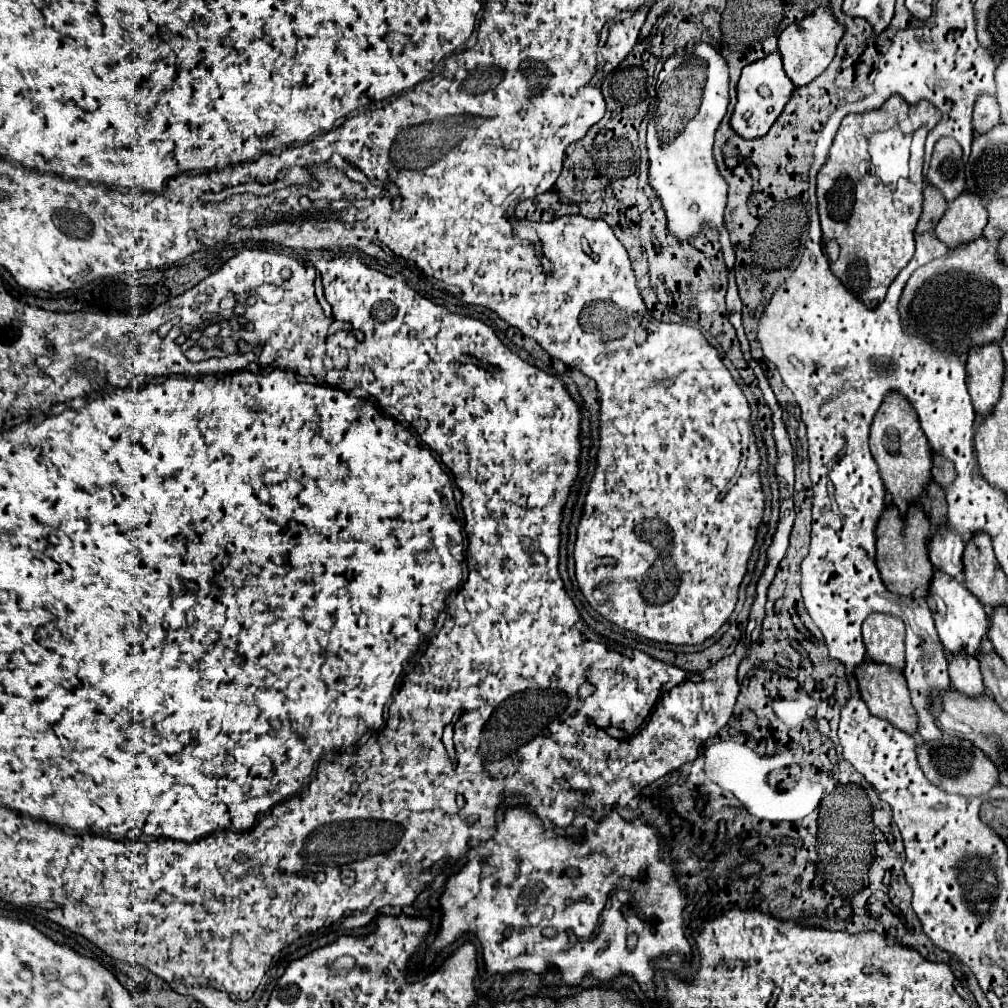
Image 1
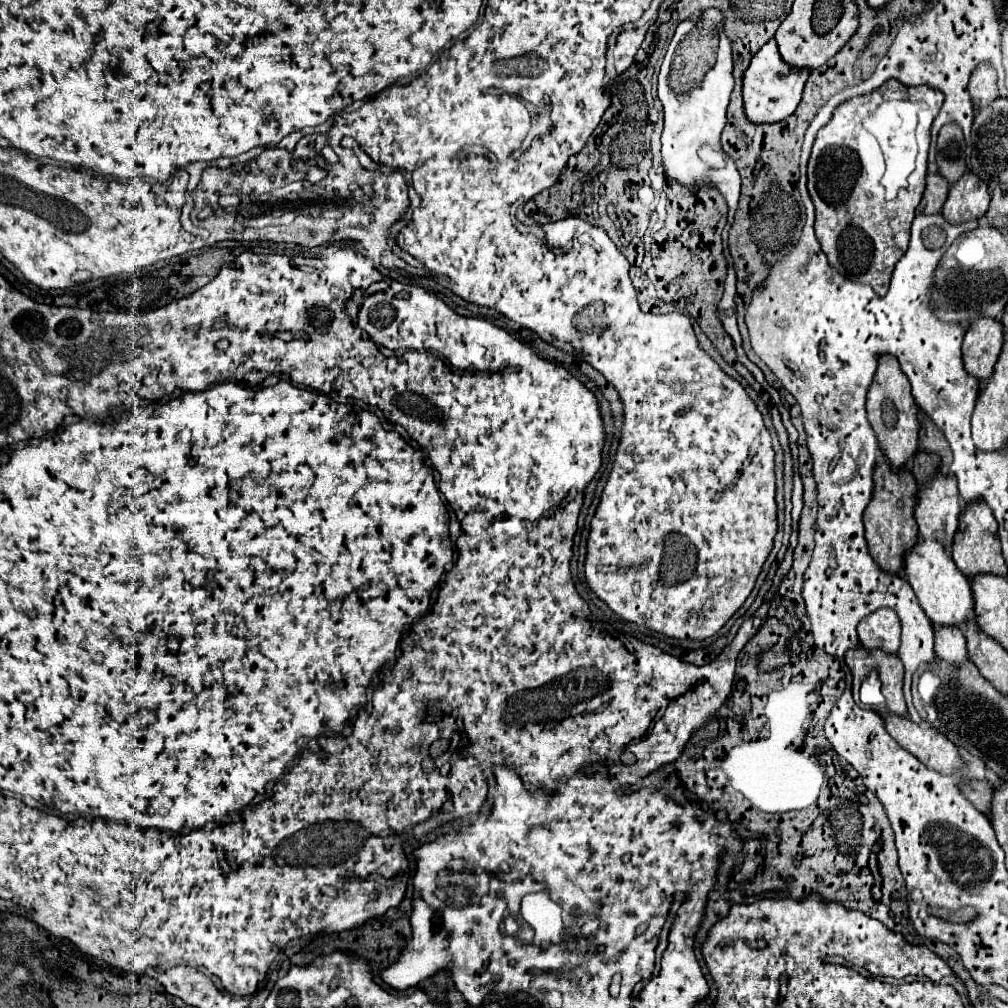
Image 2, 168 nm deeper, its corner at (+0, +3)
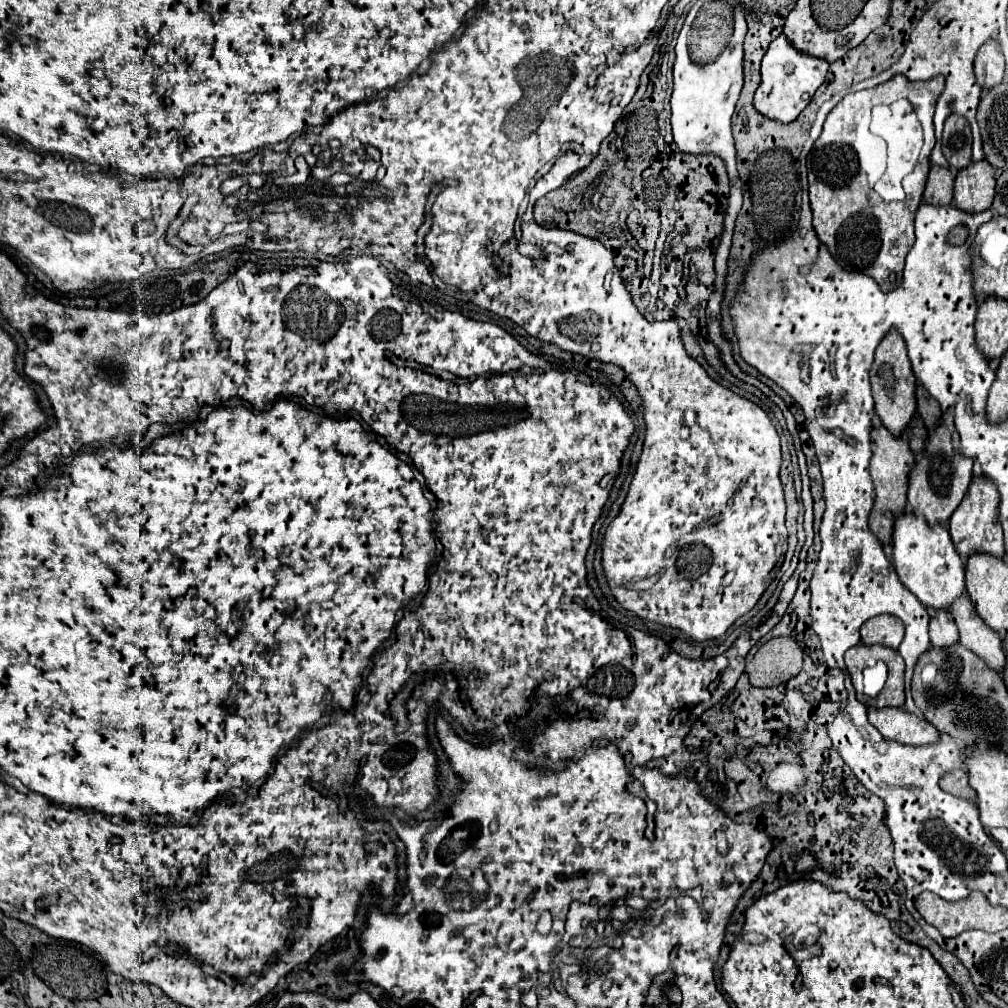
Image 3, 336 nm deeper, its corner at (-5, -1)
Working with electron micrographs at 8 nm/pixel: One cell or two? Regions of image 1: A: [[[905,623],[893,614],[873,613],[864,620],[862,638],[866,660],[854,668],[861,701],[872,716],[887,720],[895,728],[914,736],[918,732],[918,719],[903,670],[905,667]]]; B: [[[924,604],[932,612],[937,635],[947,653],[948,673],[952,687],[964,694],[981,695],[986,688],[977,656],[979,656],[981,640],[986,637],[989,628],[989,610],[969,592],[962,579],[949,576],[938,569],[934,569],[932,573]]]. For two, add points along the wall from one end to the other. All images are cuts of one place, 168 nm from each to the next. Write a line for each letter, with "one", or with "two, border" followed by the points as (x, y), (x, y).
A: two, border (866, 658), (890, 664), (901, 671)
B: two, border (947, 654), (963, 650), (967, 654), (974, 654), (976, 656)

